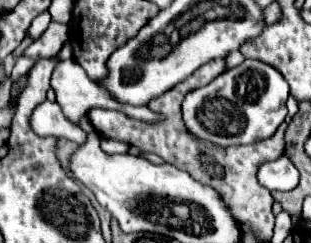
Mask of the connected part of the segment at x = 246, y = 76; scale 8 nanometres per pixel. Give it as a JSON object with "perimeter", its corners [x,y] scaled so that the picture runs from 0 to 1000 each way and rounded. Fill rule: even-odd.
{"perimeter":[[[788,247],[762,280],[723,288],[685,337],[608,379],[588,412],[588,494],[614,551],[704,601],[814,593],[884,551],[923,477],[916,412],[929,346],[852,255]]]}

